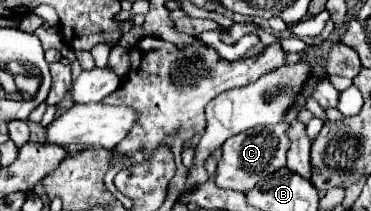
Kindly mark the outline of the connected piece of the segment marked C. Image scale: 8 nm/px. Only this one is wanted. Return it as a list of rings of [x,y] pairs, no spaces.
[[[277,123],[275,129],[265,137],[265,131],[261,127],[257,129],[247,129],[223,143],[223,155],[217,165],[217,175],[215,183],[223,189],[233,189],[233,191],[243,191],[253,189],[253,185],[265,177],[275,173],[277,169],[285,167],[285,157],[291,147],[291,139],[287,137],[287,131],[291,129],[289,123]]]

